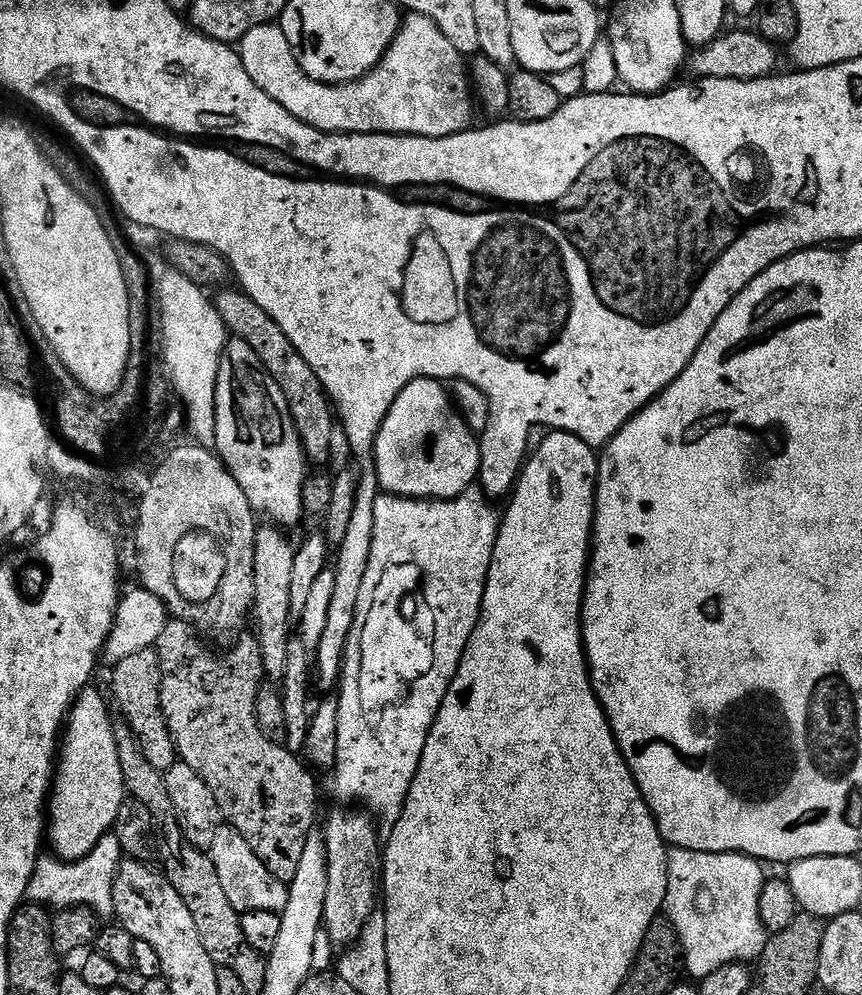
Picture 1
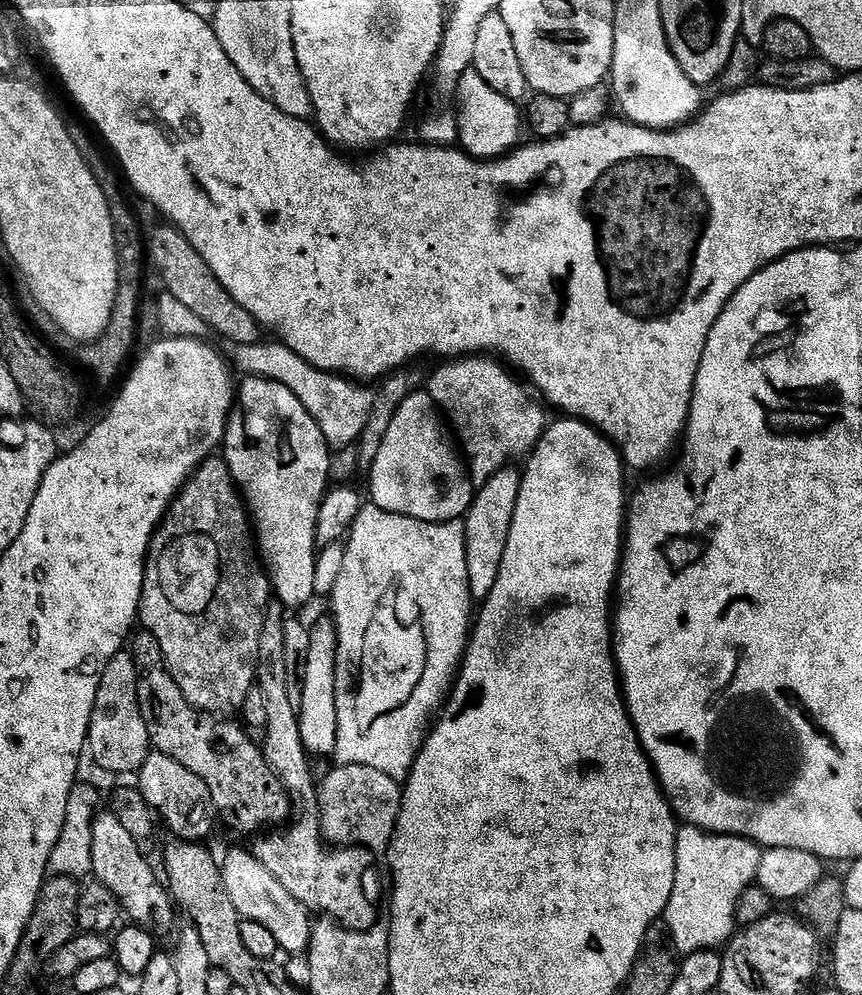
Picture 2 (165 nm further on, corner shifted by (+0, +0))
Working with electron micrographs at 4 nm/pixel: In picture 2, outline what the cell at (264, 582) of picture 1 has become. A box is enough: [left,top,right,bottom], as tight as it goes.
[254,602,380,932]

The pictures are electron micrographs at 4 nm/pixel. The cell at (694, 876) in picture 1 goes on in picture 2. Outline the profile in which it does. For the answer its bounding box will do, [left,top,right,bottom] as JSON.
[666,826,761,953]

